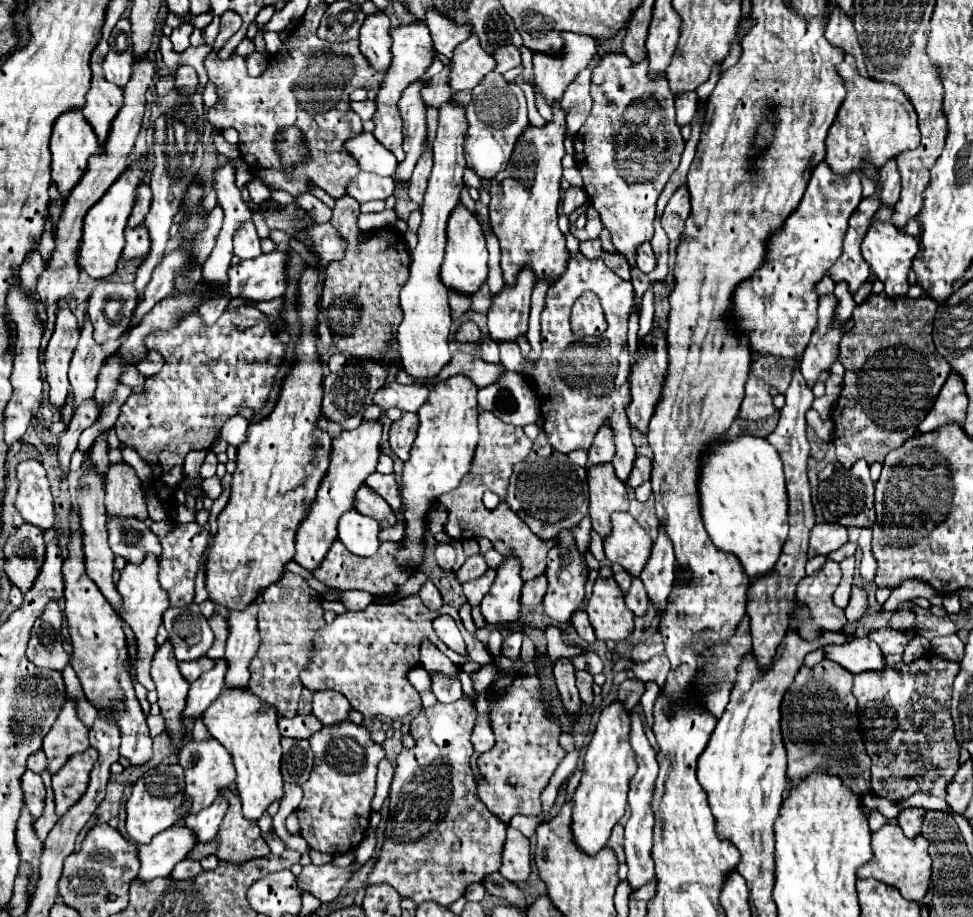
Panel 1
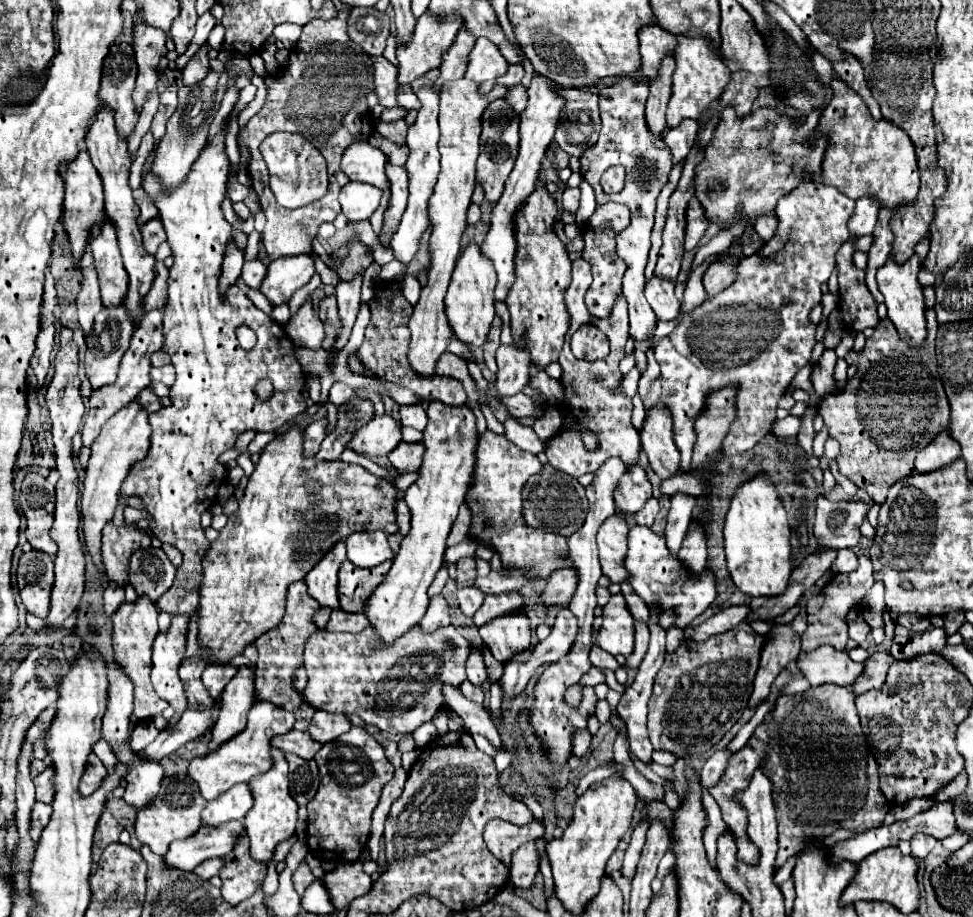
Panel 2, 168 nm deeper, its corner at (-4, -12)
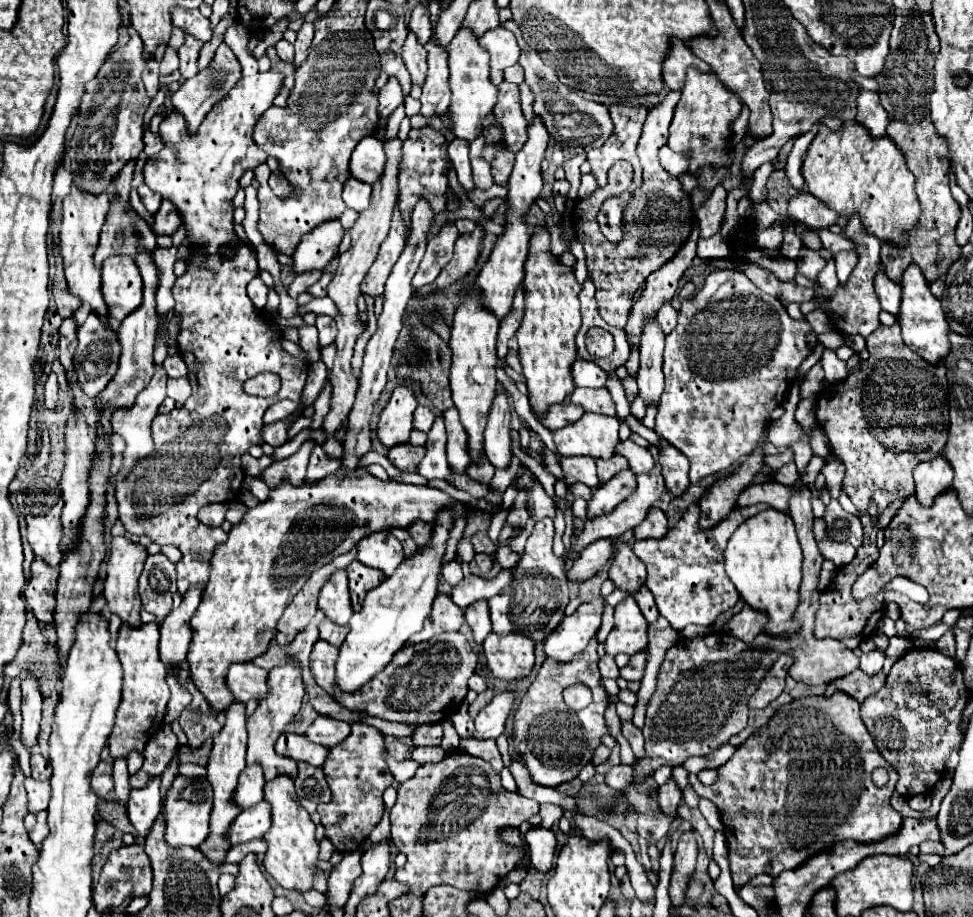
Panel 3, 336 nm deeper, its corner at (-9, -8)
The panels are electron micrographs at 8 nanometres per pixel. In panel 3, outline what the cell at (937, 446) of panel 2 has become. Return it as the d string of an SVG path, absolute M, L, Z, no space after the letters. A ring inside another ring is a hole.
M938 455L936 459L918 463L914 469L918 501L922 505L932 505L932 499L938 493L952 487L952 479L954 479L954 471L944 455Z

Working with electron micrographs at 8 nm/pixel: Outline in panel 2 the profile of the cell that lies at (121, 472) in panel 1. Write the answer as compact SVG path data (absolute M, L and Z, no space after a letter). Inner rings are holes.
M109 523L103 529L103 547L101 557L105 565L105 575L117 587L129 585L129 557L143 549L151 547L151 539L137 527L115 527Z

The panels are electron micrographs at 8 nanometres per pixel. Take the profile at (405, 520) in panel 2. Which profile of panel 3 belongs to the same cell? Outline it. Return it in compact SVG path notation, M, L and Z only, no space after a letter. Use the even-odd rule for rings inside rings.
M414 521L410 527L408 527L408 533L410 533L410 537L416 541L416 545L424 545L424 543L428 543L428 535L430 535L430 531L432 531L432 527L430 525L426 525L424 521Z

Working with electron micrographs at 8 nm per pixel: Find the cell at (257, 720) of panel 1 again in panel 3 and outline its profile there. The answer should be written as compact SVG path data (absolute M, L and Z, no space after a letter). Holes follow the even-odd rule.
M278 775L264 787L264 801L272 807L272 827L264 835L268 851L264 853L262 865L266 871L286 889L306 891L312 889L312 875L316 871L314 863L318 859L318 845L314 839L314 823L306 809L300 805L294 781L290 775Z

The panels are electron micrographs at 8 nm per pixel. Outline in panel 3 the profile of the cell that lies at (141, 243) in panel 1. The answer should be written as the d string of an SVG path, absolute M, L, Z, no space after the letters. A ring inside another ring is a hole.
M164 199L160 211L154 215L152 231L156 235L172 235L178 227L180 227L180 215L176 215L176 207L172 207L172 203Z

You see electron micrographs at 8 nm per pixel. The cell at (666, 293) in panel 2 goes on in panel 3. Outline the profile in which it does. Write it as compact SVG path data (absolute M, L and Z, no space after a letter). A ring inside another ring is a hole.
M666 301L662 303L662 307L658 309L656 313L656 319L662 327L662 331L666 331L666 335L676 327L676 321L678 321L678 311L672 307L672 301Z

